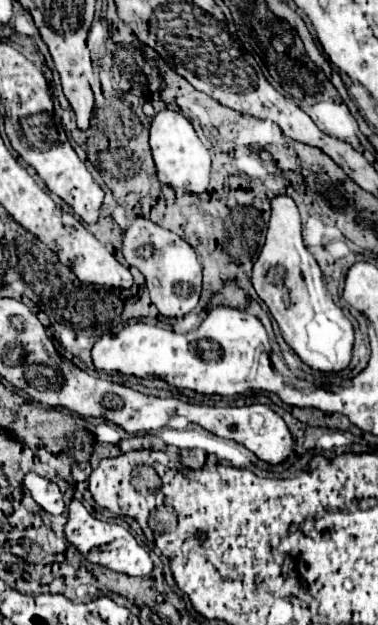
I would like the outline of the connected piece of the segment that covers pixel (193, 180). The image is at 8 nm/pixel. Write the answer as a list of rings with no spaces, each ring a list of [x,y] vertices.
[[[162,109],[156,113],[150,125],[150,147],[160,183],[166,183],[174,189],[184,187],[192,193],[206,191],[210,179],[210,153],[198,139],[192,123],[182,113],[170,109]]]

